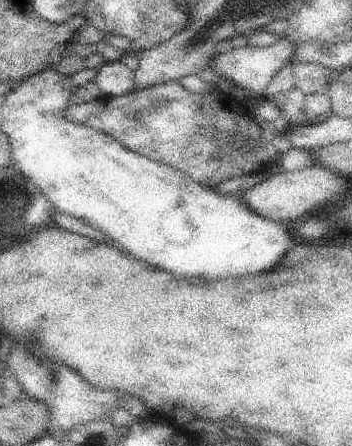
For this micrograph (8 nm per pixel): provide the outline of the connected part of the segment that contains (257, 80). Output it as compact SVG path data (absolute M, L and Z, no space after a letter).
M280 35L273 46L267 48L255 48L251 45L232 49L231 52L223 52L217 56L216 67L227 78L231 78L239 88L245 88L255 94L265 94L265 90L275 74L289 62L295 60L294 44L284 35Z

